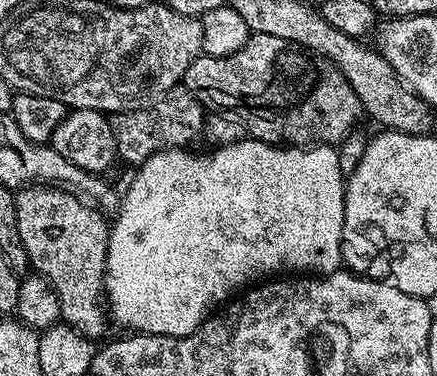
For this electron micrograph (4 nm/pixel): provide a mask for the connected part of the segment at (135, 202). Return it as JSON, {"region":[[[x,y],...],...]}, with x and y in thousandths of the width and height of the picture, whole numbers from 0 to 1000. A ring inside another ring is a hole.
{"region":[[[563,370],[526,386],[501,386],[476,402],[481,407],[432,407],[442,402],[378,396],[368,407],[346,412],[346,423],[311,441],[307,460],[314,463],[307,465],[304,484],[288,497],[286,513],[281,503],[281,521],[263,559],[249,612],[240,702],[240,798],[252,846],[277,864],[297,864],[297,878],[384,896],[416,896],[449,880],[442,872],[442,790],[432,790],[432,758],[378,758],[378,747],[451,747],[451,856],[462,864],[490,816],[522,803],[545,774],[600,742],[625,742],[636,731],[741,731],[773,723],[783,713],[780,628],[792,473],[783,471],[776,455],[776,412],[764,388],[645,391],[613,386],[606,375]]]}

